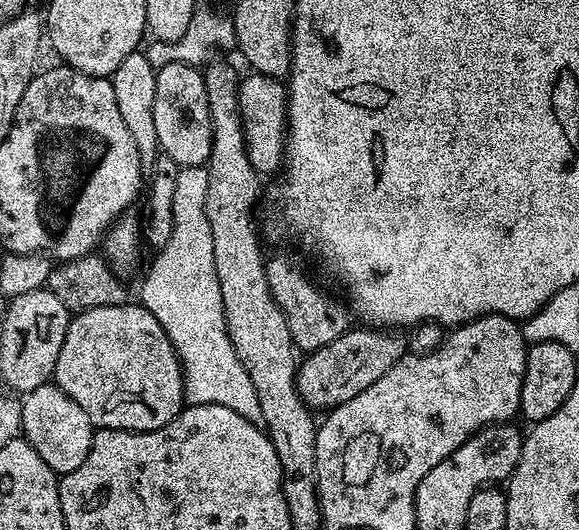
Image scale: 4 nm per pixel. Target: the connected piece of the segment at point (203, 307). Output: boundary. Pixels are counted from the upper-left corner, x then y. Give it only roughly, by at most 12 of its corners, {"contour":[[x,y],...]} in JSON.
{"contour":[[206,165],[182,167],[172,235],[138,301],[165,328],[184,399],[262,423],[227,335]]}

